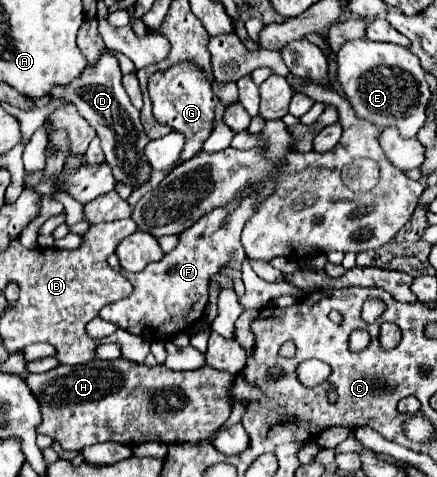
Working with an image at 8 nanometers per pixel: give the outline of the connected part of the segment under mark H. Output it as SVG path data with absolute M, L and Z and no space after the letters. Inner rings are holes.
M117 358L117 360L89 360L87 364L77 366L57 366L43 374L25 374L29 390L41 406L41 424L37 426L39 434L47 434L57 440L63 450L81 450L97 443L121 442L128 446L156 441L163 444L175 442L201 442L209 438L215 428L219 428L231 414L233 398L233 374L203 366L199 370L175 372L165 366L139 366L135 362Z

